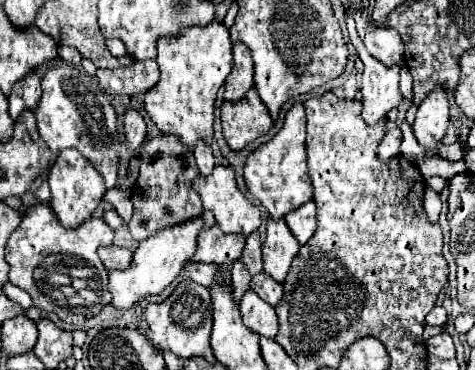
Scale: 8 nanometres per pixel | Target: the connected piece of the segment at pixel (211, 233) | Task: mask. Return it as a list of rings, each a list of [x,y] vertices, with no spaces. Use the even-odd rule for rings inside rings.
[[[215,224],[209,230],[201,230],[197,236],[197,252],[193,256],[193,262],[211,262],[219,266],[231,266],[245,246],[243,236],[231,236],[219,232],[219,226]]]

